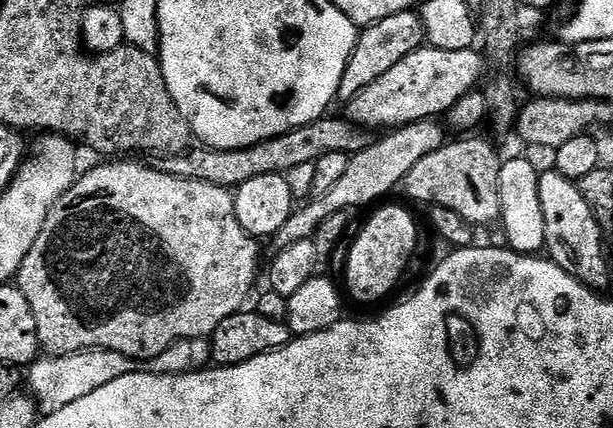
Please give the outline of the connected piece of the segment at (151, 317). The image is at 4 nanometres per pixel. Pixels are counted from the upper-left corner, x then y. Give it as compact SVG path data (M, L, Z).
M95 166L88 174L86 171L78 182L74 182L57 200L57 204L53 204L53 208L47 211L45 220L41 224L41 232L37 236L37 240L33 240L33 248L27 253L25 260L21 264L17 275L17 285L25 296L25 300L29 300L29 304L33 308L33 316L37 320L39 345L48 355L76 354L78 350L108 350L126 358L150 360L161 356L161 352L168 350L174 342L196 340L195 338L206 339L215 331L217 324L221 324L221 320L240 313L244 309L243 301L250 296L251 285L255 282L255 258L251 255L251 245L253 245L252 239L244 234L241 226L237 224L234 195L226 187L209 185L207 182L192 182L190 178L175 178L172 174L166 172L158 174L155 170L130 170L127 166Z

